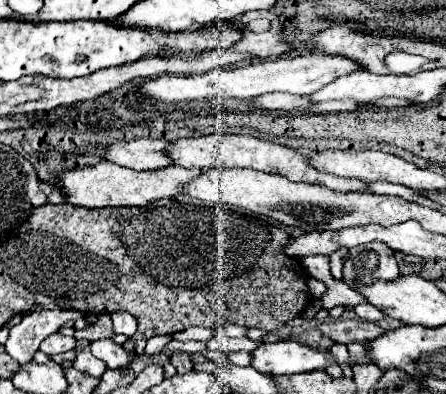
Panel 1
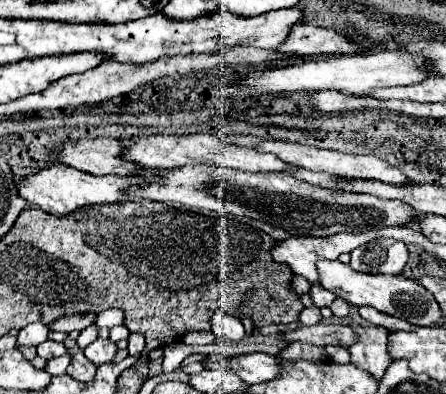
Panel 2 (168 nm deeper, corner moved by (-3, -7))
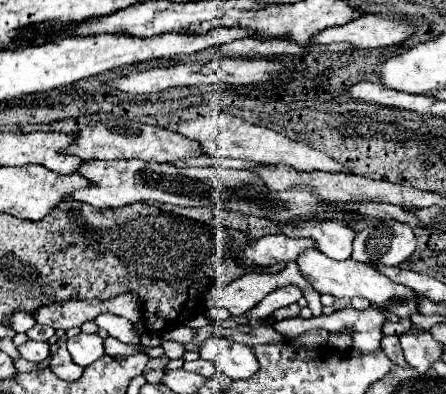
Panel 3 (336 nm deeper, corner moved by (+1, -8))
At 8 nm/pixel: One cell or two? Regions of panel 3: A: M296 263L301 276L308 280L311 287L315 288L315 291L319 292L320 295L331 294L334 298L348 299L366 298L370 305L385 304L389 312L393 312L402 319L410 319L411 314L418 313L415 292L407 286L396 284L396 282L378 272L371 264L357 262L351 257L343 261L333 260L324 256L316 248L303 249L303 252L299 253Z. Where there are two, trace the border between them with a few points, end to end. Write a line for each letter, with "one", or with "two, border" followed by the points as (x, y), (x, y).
A: one

